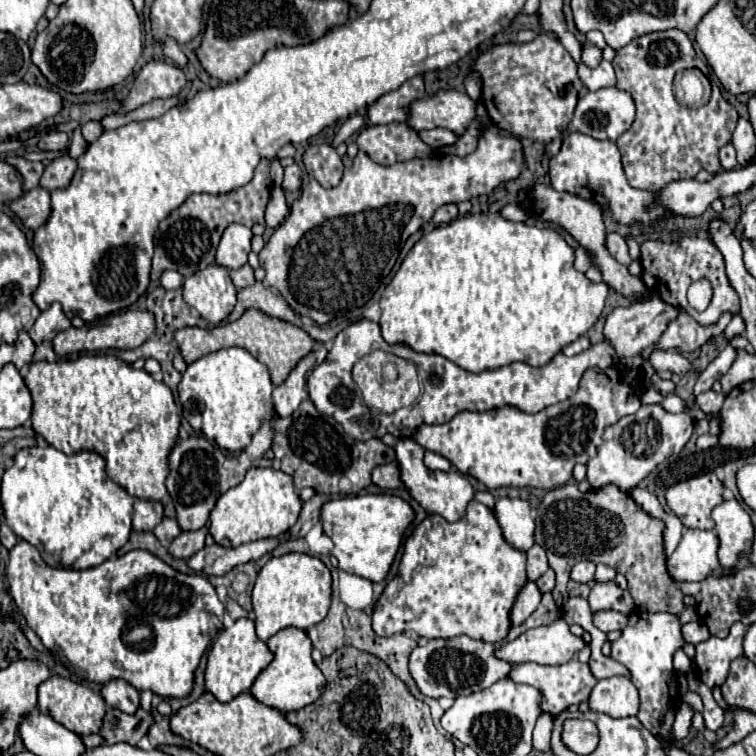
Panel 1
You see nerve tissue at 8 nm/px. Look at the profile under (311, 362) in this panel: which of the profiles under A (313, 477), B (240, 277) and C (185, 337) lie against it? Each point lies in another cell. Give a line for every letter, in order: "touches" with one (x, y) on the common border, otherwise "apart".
A: touches (292, 413)
B: apart
C: touches (295, 366)

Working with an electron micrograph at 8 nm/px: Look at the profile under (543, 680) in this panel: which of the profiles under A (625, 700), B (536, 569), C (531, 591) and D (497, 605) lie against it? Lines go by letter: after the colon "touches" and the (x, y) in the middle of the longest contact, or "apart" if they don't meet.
A: touches (591, 690)
B: apart
C: apart
D: apart

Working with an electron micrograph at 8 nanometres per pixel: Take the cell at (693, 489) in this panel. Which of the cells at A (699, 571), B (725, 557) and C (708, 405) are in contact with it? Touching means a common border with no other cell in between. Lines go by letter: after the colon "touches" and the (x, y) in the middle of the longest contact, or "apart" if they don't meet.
A: touches (699, 528)
B: touches (711, 514)
C: apart

